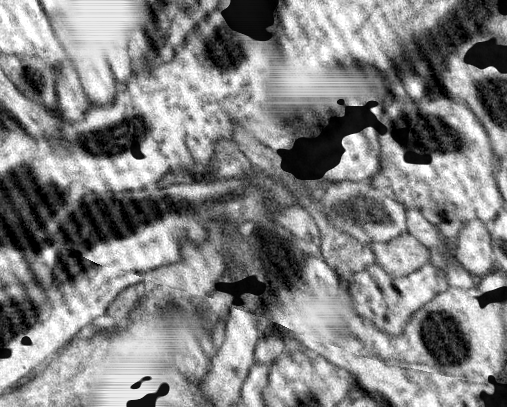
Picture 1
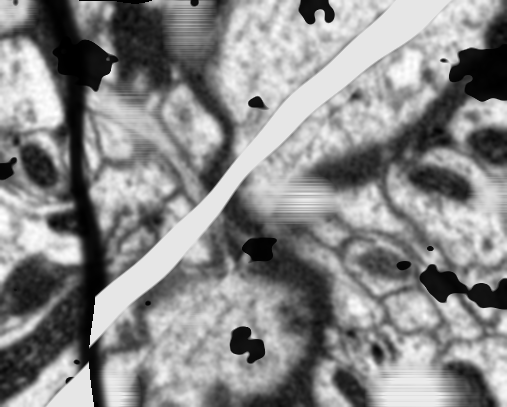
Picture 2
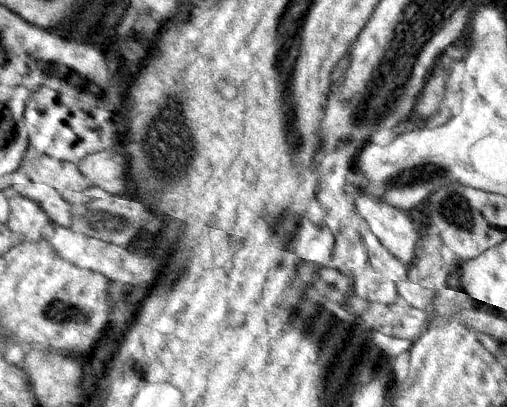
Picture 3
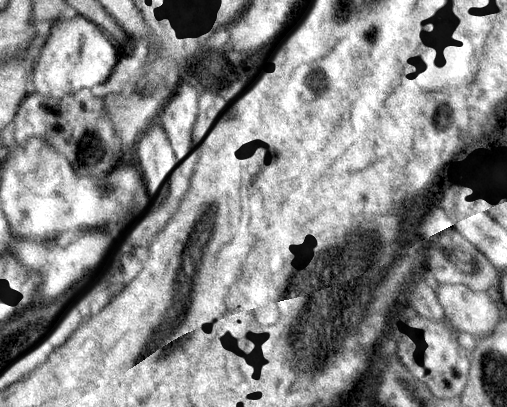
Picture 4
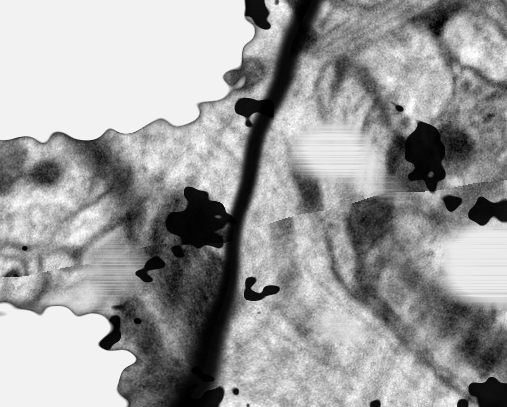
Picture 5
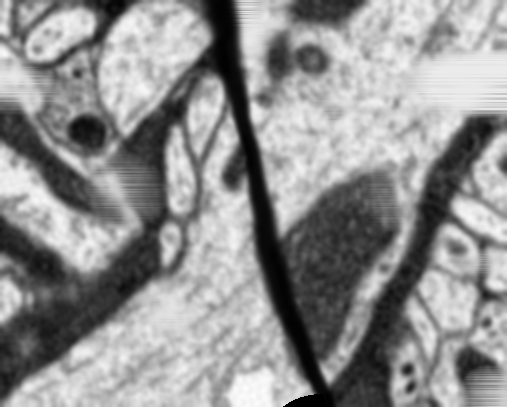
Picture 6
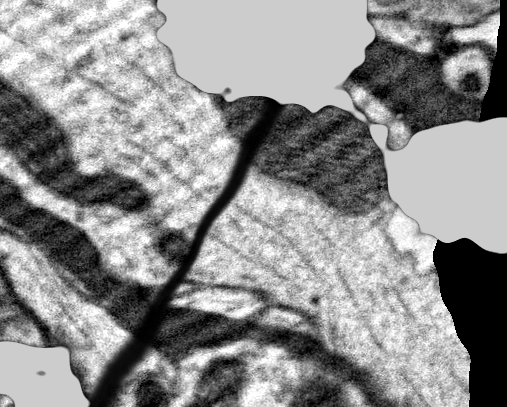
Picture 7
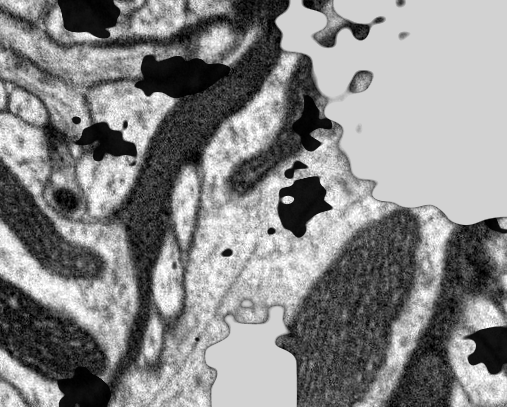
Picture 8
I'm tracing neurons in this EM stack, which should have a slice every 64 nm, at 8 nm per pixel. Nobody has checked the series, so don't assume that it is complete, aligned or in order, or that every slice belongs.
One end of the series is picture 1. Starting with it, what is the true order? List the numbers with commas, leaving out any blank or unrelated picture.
1, 2, 3, 4, 5, 6, 7, 8

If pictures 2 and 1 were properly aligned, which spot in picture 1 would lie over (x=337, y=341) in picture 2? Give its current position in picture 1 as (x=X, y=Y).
(x=329, y=285)

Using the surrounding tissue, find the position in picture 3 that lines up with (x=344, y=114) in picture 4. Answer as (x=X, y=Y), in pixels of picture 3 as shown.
(x=228, y=329)

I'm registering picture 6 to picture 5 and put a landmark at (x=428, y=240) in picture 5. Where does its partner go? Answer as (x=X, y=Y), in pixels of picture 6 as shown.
(x=95, y=211)

